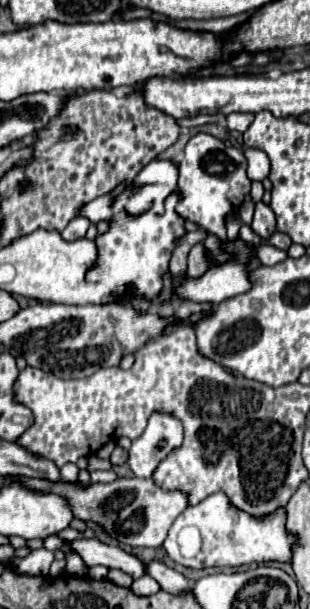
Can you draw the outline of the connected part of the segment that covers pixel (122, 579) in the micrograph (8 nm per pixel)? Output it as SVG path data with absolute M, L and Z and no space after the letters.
M110 570L110 572L108 572L108 580L114 582L116 586L124 586L124 588L130 588L132 582L134 582L134 580L132 580L128 574L124 574L122 570Z

